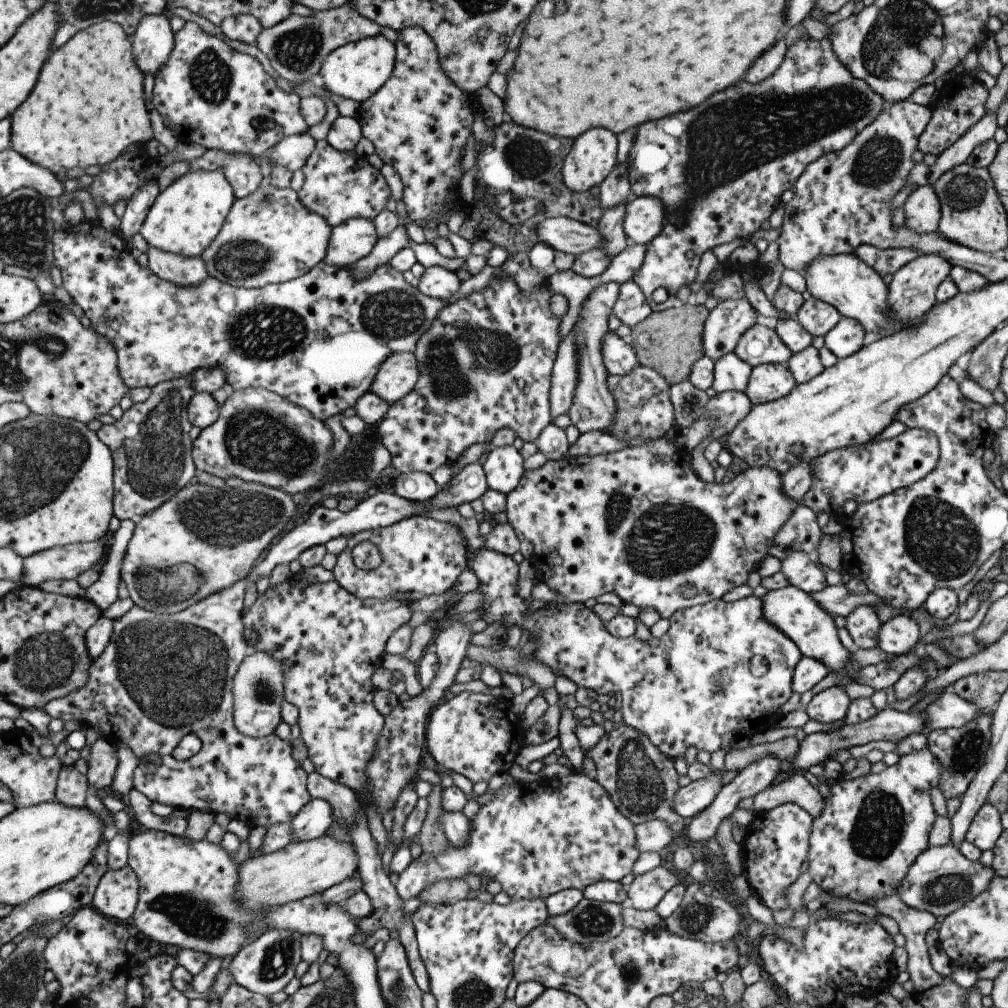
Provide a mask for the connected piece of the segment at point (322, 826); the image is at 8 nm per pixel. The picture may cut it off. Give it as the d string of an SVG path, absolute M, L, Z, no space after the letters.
M309 799L290 820L290 842L312 841L326 834L333 822L331 807L321 799Z

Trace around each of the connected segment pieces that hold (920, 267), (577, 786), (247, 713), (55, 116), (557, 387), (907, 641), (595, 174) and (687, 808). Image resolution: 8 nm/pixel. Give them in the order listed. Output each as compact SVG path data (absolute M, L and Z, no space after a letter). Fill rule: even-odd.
M920 255L894 272L891 281L886 285L886 305L890 308L888 310L890 316L897 323L917 322L917 319L933 306L937 287L948 276L951 267L952 265L943 260L943 257Z
M569 773L566 776L562 776L561 779L552 778L548 780L538 780L532 783L515 783L510 788L503 788L497 790L492 800L480 806L477 816L469 821L469 825L472 826L470 837L466 846L462 849L458 849L449 844L449 848L443 852L443 854L433 857L430 854L430 858L425 863L419 863L413 859L407 865L407 867L398 874L397 882L394 887L398 897L401 901L409 900L409 898L417 898L418 894L428 884L433 884L438 880L447 879L461 879L464 881L464 876L467 874L477 874L477 876L490 878L491 881L495 880L499 882L499 886L503 892L509 896L510 900L518 901L519 899L539 899L545 900L553 893L565 890L565 889L577 889L582 891L586 886L593 884L597 881L619 881L625 874L630 872L633 861L638 857L640 853L635 846L636 838L634 837L634 825L627 820L616 808L615 805L609 800L607 793L597 784L597 781L589 779L583 773Z
M261 651L250 653L237 667L231 684L234 706L232 719L235 728L242 735L256 739L272 737L281 722L280 704L284 701L280 664Z
M99 21L74 34L63 46L45 59L31 92L9 116L9 147L17 154L43 168L53 164L61 168L103 166L114 161L134 142L153 139L148 113L144 105L143 76L132 61L131 40L123 29L111 21ZM57 78L57 108L49 118L49 80Z
M571 330L566 334L566 337L559 342L556 357L552 364L552 371L550 374L550 387L548 392L550 422L559 416L559 414L566 414L571 406L573 400L573 389L577 382L577 351L575 350L574 332Z
M908 615L883 618L877 635L876 646L892 655L905 655L920 639L915 621Z
M605 128L586 130L582 135L573 139L561 165L561 180L570 191L578 193L597 188L615 166L615 156L617 156L616 135Z
M710 771L707 776L679 787L674 794L672 809L679 816L689 820L716 797L722 786L719 773Z

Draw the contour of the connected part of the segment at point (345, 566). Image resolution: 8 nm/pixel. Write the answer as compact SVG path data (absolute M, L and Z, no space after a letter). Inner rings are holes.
M407 517L386 527L377 527L368 531L359 531L346 538L346 546L336 556L336 562L332 569L334 581L341 588L360 599L376 598L386 599L397 597L398 599L418 600L430 594L441 594L447 591L455 582L459 573L466 569L465 539L458 526L440 522L427 517ZM369 540L373 542L380 552L381 564L372 571L357 569L351 561L351 549L355 544Z

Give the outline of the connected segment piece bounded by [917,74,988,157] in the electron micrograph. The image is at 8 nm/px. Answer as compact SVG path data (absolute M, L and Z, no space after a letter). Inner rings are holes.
M971 74L952 75L943 88L937 92L930 102L930 119L918 136L917 150L923 154L939 156L946 148L949 148L960 136L986 114L986 98L988 90L981 80Z

